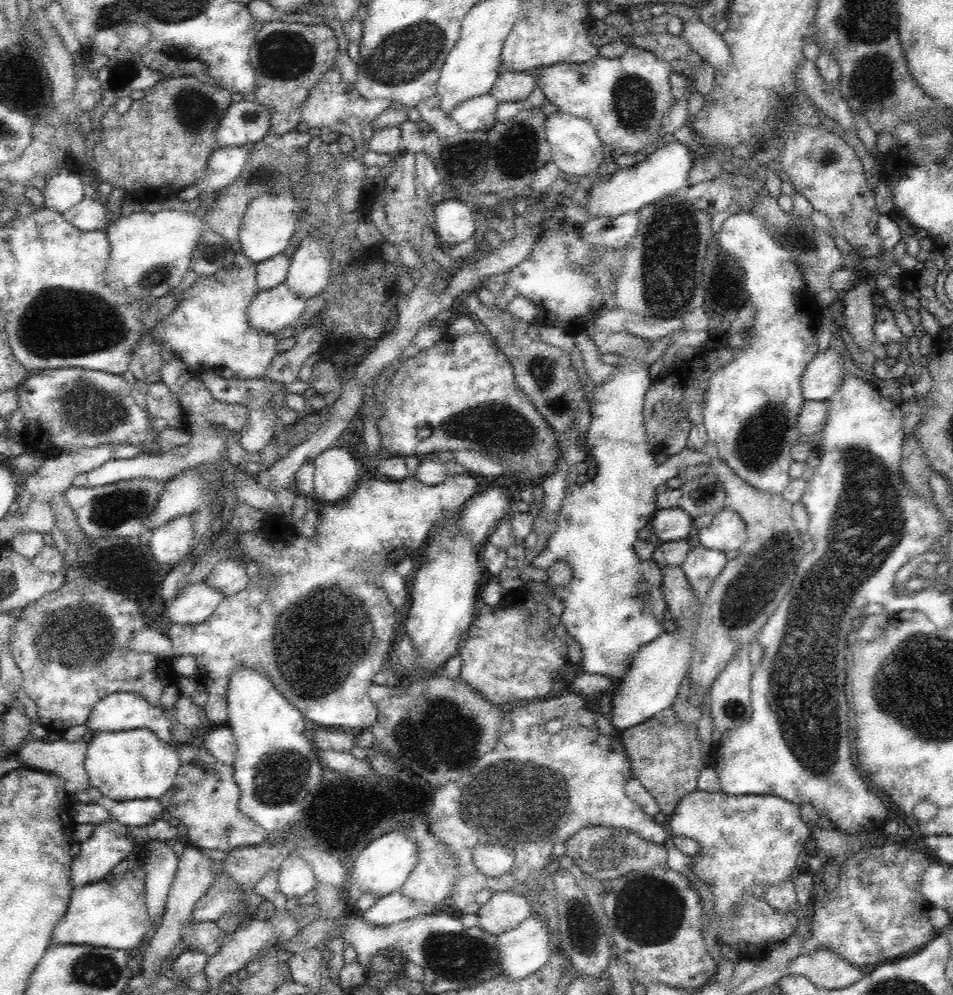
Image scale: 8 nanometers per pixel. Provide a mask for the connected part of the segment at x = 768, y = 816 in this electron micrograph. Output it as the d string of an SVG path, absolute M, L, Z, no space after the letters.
M697 788L683 796L671 814L672 834L692 838L700 845L699 851L691 857L691 873L701 882L708 884L713 900L714 912L722 916L732 910L746 890L756 884L776 884L791 878L796 860L804 849L808 838L811 840L807 823L800 817L800 805L774 795L746 794L730 795L722 792L708 792Z

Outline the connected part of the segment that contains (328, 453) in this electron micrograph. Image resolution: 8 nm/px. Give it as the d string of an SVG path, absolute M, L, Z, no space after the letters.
M334 444L314 458L312 495L320 502L338 502L353 494L359 484L356 460L346 447Z

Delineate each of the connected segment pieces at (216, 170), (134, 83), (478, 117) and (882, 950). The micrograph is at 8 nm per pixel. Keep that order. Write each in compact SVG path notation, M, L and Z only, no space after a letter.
M221 147L212 152L206 168L206 176L194 184L188 184L178 198L182 200L194 200L200 192L218 192L238 176L244 168L249 154L249 147Z
M125 53L118 57L112 56L108 58L108 64L104 66L101 70L98 70L98 81L102 84L103 95L96 104L92 113L92 120L95 128L100 128L100 122L102 115L110 108L116 104L118 98L122 96L130 96L134 90L146 91L156 85L159 81L162 81L166 77L158 71L152 71L148 67L142 64L140 60L140 54Z
M488 93L466 99L463 103L457 104L447 115L456 122L461 131L487 131L495 123L496 106L496 99Z
M886 841L882 846L864 848L854 852L852 856L840 861L839 882L832 891L826 891L823 884L817 884L813 895L813 915L811 916L811 931L813 944L824 946L840 954L850 965L866 966L868 964L885 964L899 958L913 956L936 936L927 912L930 904L920 890L923 872L932 860L922 852L900 850L900 846Z

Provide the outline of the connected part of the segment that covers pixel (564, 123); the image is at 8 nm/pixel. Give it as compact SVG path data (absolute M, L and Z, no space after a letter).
M556 111L546 117L545 127L552 152L551 160L554 161L564 177L576 180L586 177L598 169L604 157L602 141L588 119Z

